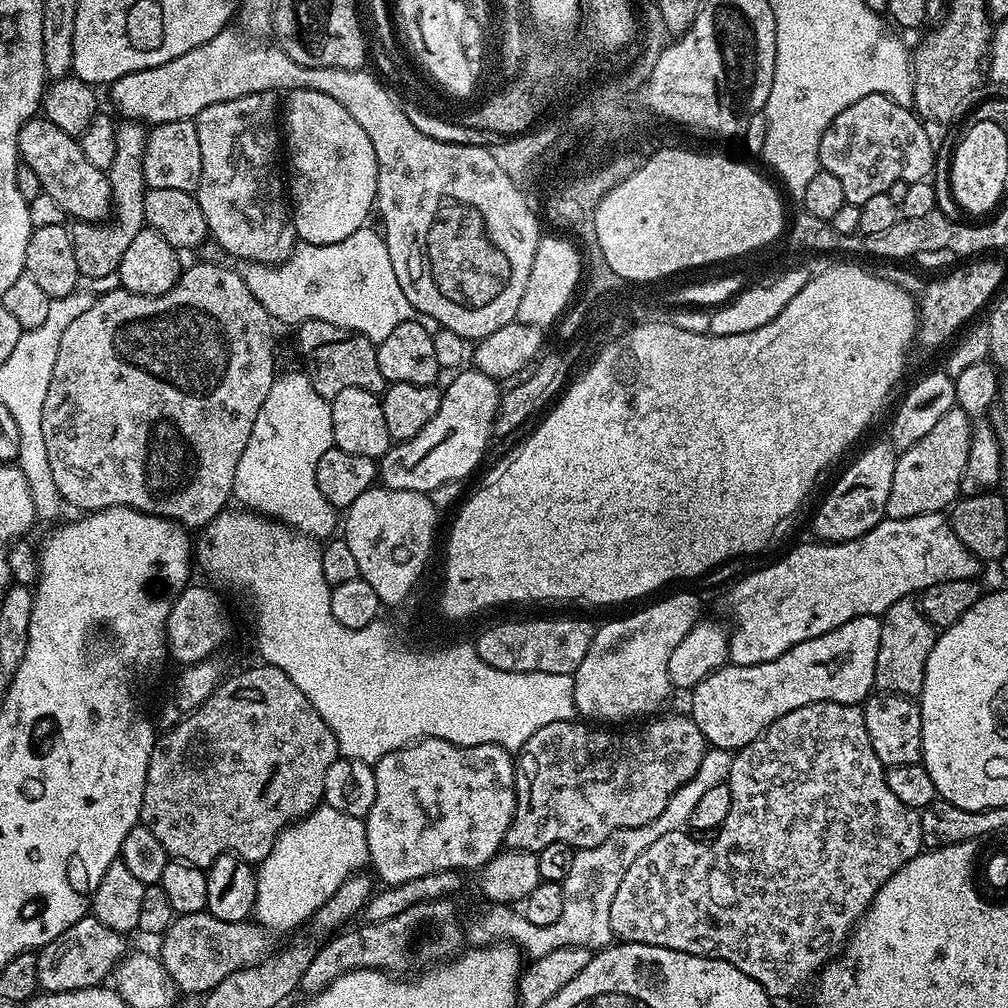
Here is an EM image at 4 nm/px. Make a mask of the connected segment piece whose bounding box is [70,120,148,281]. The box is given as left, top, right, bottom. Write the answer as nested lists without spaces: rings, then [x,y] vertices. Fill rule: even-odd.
[[[124,120],[116,125],[116,137],[118,150],[114,153],[111,168],[107,171],[108,181],[112,187],[112,216],[115,218],[99,224],[76,222],[70,228],[74,242],[74,259],[78,261],[78,270],[85,281],[104,280],[111,272],[112,275],[119,273],[122,254],[126,254],[126,246],[130,246],[134,234],[140,232],[141,221],[144,218],[146,185],[142,158],[148,132],[143,123]]]

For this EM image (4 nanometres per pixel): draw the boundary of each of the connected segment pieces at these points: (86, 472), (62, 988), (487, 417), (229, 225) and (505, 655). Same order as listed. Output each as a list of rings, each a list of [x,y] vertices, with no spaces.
[[[192,264],[189,268],[187,265],[181,271],[175,286],[166,290],[166,294],[161,296],[143,296],[142,294],[127,292],[125,288],[119,286],[113,288],[113,292],[108,292],[105,296],[97,295],[92,301],[90,310],[85,310],[79,318],[74,318],[74,322],[70,322],[70,326],[66,326],[66,330],[62,334],[62,342],[58,345],[58,358],[54,361],[54,374],[50,378],[50,390],[46,390],[46,402],[42,406],[42,435],[46,442],[46,455],[50,458],[50,471],[54,474],[54,486],[58,486],[58,494],[65,505],[73,504],[74,507],[81,508],[79,511],[84,514],[100,512],[104,508],[133,508],[151,516],[161,516],[167,520],[172,520],[188,530],[193,530],[192,528],[202,530],[219,512],[225,511],[233,499],[234,470],[238,470],[238,458],[242,458],[242,450],[246,450],[246,441],[250,438],[250,430],[254,430],[254,418],[258,418],[258,410],[262,410],[262,402],[266,402],[266,394],[277,378],[276,356],[272,353],[276,348],[275,342],[272,341],[273,318],[264,309],[262,302],[258,302],[258,298],[254,298],[254,294],[250,294],[250,286],[246,286],[246,282],[240,277],[239,271],[235,267],[233,269],[223,268],[220,264]]]
[[[89,914],[83,916],[70,930],[58,934],[54,942],[36,952],[38,962],[38,982],[44,992],[69,992],[94,988],[105,983],[113,975],[116,965],[124,959],[125,937],[119,932],[110,930],[102,921]]]
[[[469,367],[468,372],[464,371],[457,371],[453,375],[457,376],[448,385],[443,385],[438,414],[434,414],[434,418],[430,418],[430,422],[426,422],[426,426],[414,434],[414,438],[393,443],[388,453],[379,457],[378,480],[383,487],[431,494],[438,486],[442,486],[442,482],[467,481],[467,476],[479,466],[488,443],[494,440],[494,425],[496,413],[500,411],[502,388],[497,380],[474,367]]]
[[[259,92],[256,96],[243,96],[234,98],[228,102],[206,106],[196,115],[196,129],[198,130],[198,146],[202,146],[202,178],[200,184],[194,193],[198,205],[202,208],[202,214],[205,215],[206,226],[210,233],[211,239],[216,239],[216,244],[224,252],[229,252],[232,256],[237,256],[240,262],[250,264],[281,264],[287,260],[292,249],[298,243],[296,227],[292,225],[292,213],[290,211],[289,201],[286,199],[286,184],[282,179],[282,172],[276,169],[276,151],[282,148],[282,132],[278,127],[278,104],[276,108],[277,97],[275,95]]]
[[[548,616],[545,620],[508,620],[488,628],[474,640],[476,653],[494,670],[507,672],[541,672],[572,676],[582,666],[586,650],[594,635],[588,620],[571,620],[568,616]]]

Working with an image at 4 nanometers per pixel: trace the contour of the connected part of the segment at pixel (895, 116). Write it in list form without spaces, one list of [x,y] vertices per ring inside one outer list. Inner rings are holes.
[[[866,94],[866,98],[858,98],[854,106],[846,106],[846,110],[842,110],[842,114],[838,114],[834,122],[830,122],[826,134],[822,134],[820,167],[838,178],[847,203],[862,205],[866,198],[888,192],[894,182],[903,181],[909,185],[931,177],[936,152],[932,149],[932,140],[924,128],[927,128],[925,121],[921,120],[912,108],[903,108],[898,102],[894,102],[891,96]]]

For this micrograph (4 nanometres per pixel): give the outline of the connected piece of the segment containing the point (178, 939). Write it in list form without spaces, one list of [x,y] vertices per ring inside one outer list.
[[[208,911],[176,916],[159,941],[158,955],[172,983],[184,994],[206,994],[222,978],[230,978],[239,968],[256,964],[269,955],[269,933],[255,922],[222,922]]]

